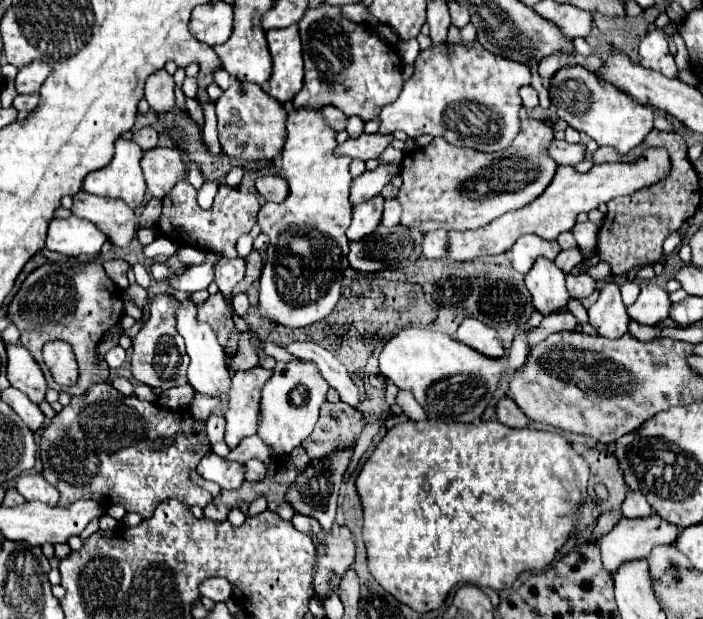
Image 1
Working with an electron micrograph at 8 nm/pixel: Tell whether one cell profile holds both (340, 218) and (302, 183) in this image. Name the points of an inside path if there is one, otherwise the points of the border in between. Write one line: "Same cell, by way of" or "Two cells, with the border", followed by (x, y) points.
Same cell, by way of (331, 210)

